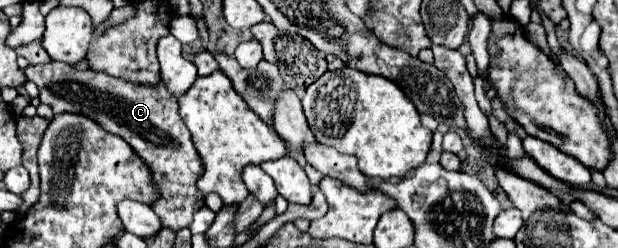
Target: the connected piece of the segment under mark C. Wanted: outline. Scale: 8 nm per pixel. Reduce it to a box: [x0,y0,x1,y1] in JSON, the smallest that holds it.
[24,62,204,232]

